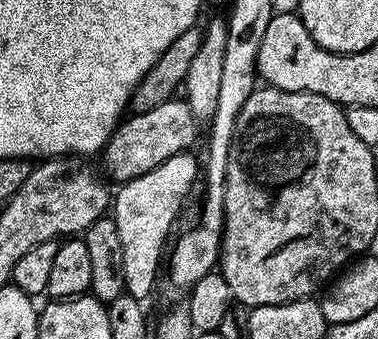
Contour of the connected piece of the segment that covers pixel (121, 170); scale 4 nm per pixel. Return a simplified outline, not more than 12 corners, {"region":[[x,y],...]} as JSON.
{"region":[[184,100],[125,117],[104,145],[116,184],[191,151]]}

